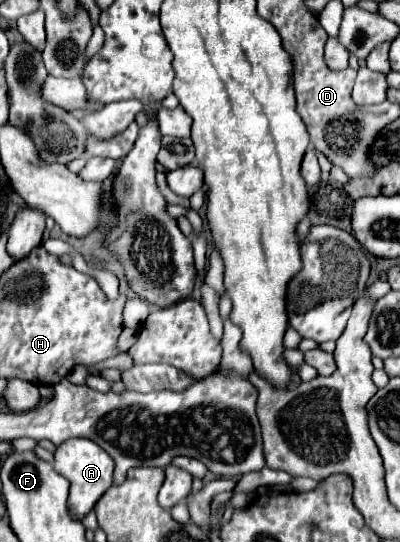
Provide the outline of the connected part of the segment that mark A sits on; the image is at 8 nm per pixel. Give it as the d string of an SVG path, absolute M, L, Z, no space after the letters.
M73 438L57 446L55 470L71 482L69 514L73 520L83 520L113 484L113 460L109 458L109 454L105 454L105 450L101 450L95 442L89 442L87 438Z

